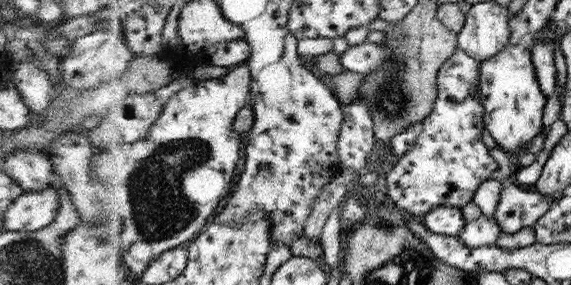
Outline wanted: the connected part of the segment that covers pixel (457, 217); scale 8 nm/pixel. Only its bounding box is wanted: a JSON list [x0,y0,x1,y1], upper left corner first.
[420,206,467,236]

